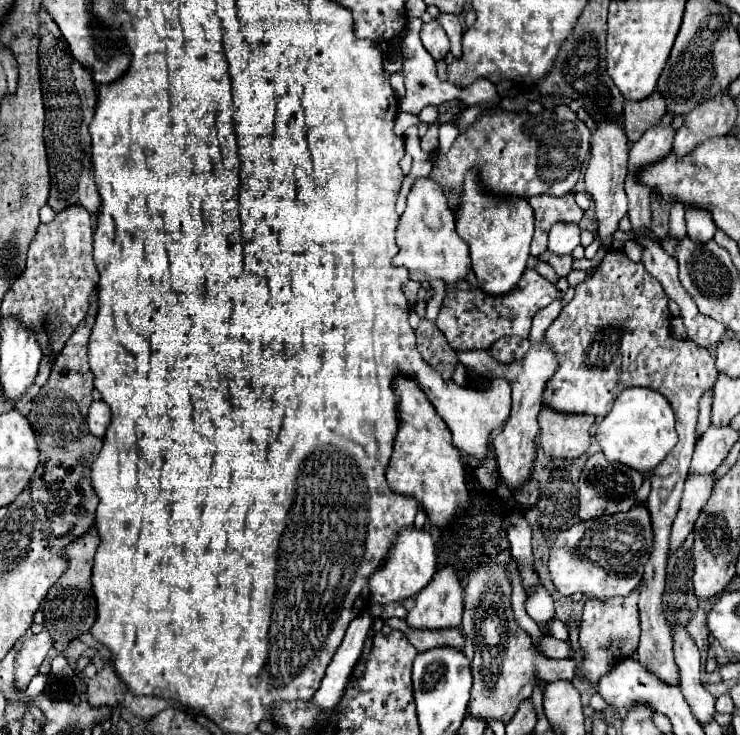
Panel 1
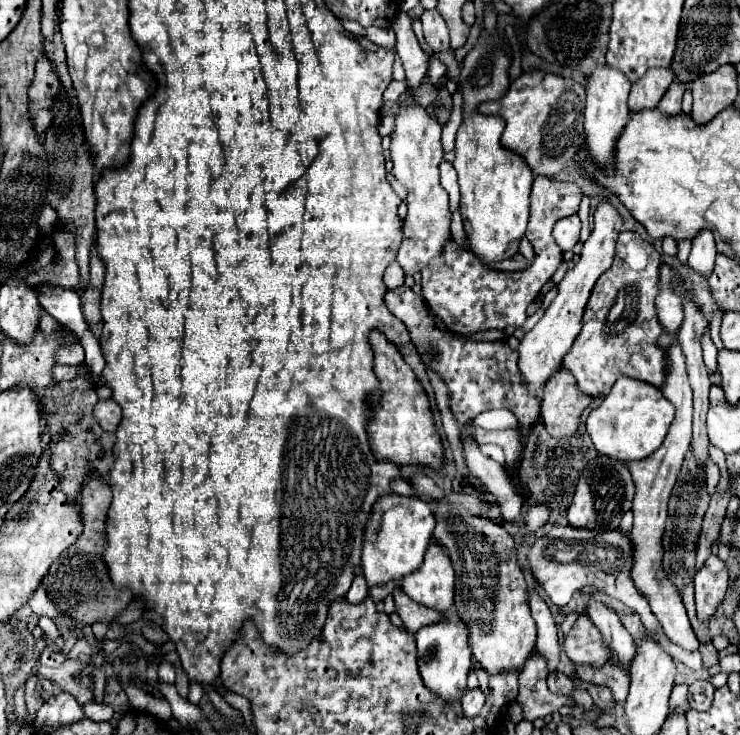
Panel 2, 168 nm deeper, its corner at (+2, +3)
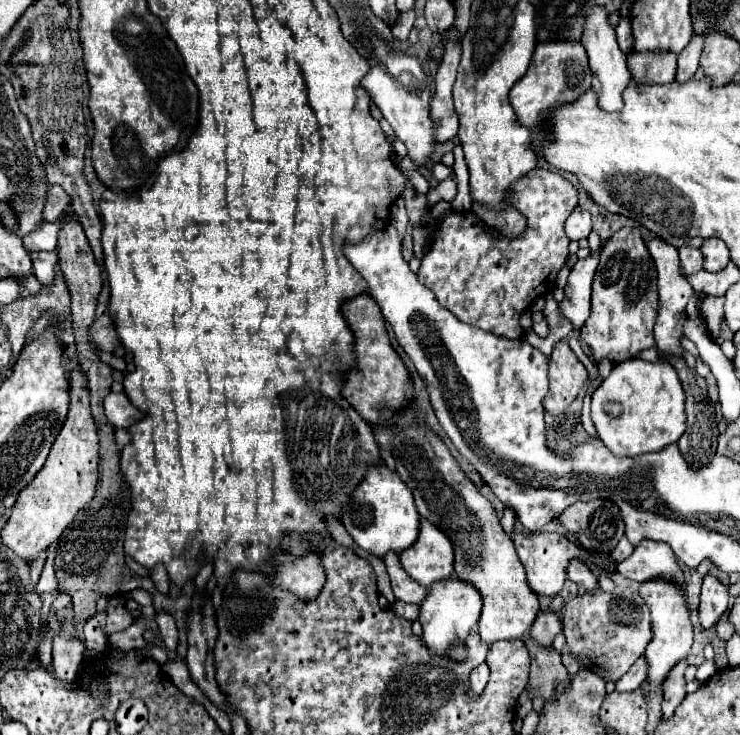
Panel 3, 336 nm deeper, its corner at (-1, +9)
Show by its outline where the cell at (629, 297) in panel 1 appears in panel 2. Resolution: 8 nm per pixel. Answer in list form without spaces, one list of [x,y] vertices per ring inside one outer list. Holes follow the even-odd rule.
[[[618,235],[614,263],[596,281],[582,315],[582,331],[562,363],[574,375],[576,387],[584,395],[604,399],[618,377],[634,377],[662,389],[662,381],[666,381],[666,349],[658,347],[658,337],[664,329],[656,315],[660,265],[660,253],[640,235]]]

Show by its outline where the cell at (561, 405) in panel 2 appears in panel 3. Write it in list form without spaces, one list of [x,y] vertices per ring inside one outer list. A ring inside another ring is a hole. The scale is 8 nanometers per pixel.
[[[557,341],[549,355],[549,391],[543,399],[545,411],[561,415],[585,385],[589,373],[565,341]]]

